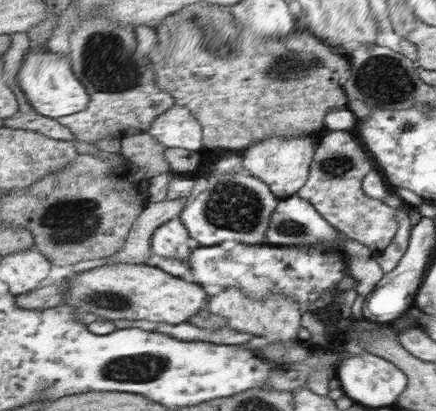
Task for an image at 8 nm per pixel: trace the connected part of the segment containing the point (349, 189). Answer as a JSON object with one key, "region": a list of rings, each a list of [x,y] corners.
{"region":[[[326,131],[321,134],[321,146],[317,146],[317,162],[313,162],[313,174],[309,182],[304,182],[305,190],[296,194],[309,203],[336,227],[345,239],[353,240],[374,252],[382,252],[390,244],[398,230],[397,210],[381,200],[369,198],[363,191],[363,180],[369,170],[375,168],[369,156],[359,146],[359,140],[351,136],[351,131]]]}

